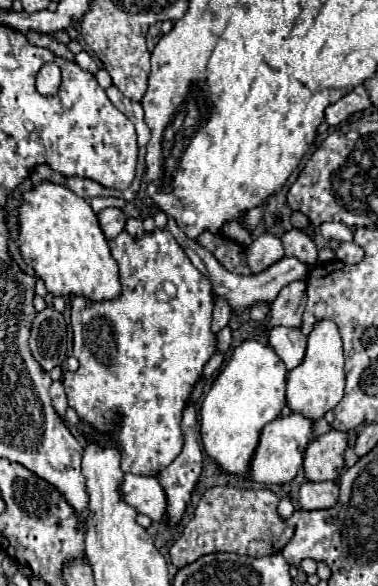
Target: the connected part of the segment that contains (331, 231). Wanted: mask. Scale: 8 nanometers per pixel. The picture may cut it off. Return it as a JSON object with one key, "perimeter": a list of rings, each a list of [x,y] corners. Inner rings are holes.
{"perimeter":[[[323,222],[319,230],[321,230],[321,236],[327,240],[339,240],[339,242],[353,240],[353,230],[341,222]]]}

